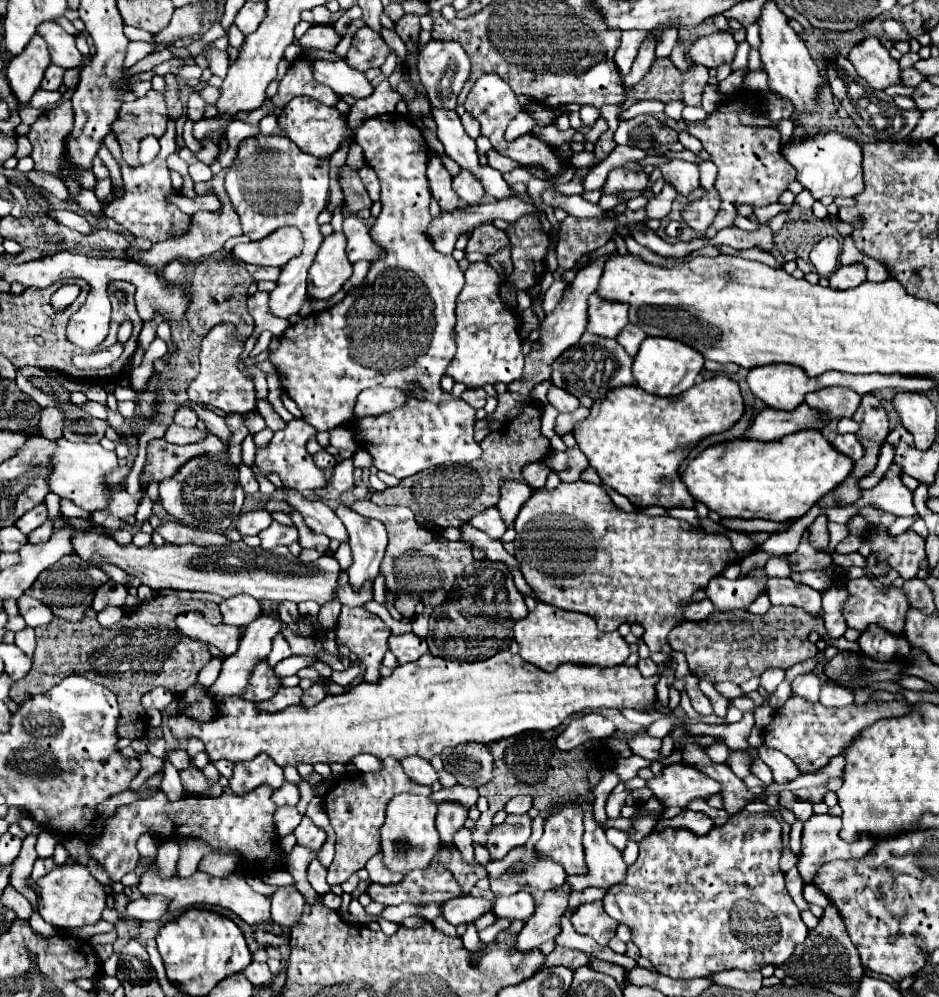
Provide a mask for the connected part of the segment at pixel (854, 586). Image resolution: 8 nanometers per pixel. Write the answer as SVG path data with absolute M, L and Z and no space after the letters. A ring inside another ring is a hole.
M862 575L858 579L842 579L842 585L848 583L848 599L842 607L844 619L848 623L848 627L864 631L870 623L876 623L880 627L884 627L890 633L902 635L904 633L904 619L906 619L906 611L908 611L908 599L904 597L904 591L900 587L880 587L876 583L872 583L870 577Z

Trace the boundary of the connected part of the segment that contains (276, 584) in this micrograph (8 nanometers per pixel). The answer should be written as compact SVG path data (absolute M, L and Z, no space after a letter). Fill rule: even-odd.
M88 531L88 533L76 533L76 537L72 537L72 547L74 553L78 553L84 561L106 561L112 563L120 569L124 569L128 575L138 577L144 585L160 591L160 589L184 589L184 591L208 591L208 593L216 593L220 597L232 597L232 595L240 595L240 593L248 593L256 599L270 599L270 601L284 601L290 599L294 603L300 601L316 601L318 605L324 605L332 593L338 589L336 579L338 579L338 571L340 565L334 557L320 557L314 563L302 563L298 557L294 557L290 553L288 547L276 547L272 551L266 551L260 547L258 551L246 549L244 541L238 543L228 543L224 547L198 547L198 545L162 545L156 547L154 543L146 545L146 547L136 547L134 543L130 545L118 545L116 541L112 541L112 537L108 533L96 533L96 531Z

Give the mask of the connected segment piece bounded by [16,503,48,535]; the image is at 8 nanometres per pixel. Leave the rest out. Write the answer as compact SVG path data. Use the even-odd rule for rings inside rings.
M40 503L40 505L36 505L34 509L30 509L28 513L24 513L24 517L20 517L20 521L16 521L16 527L18 527L24 535L28 535L28 533L34 531L36 527L40 527L40 525L46 521L46 517L48 517L46 505Z

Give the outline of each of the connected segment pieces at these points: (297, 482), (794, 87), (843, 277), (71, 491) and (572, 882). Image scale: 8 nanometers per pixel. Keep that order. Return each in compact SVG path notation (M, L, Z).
M292 419L290 423L286 423L284 429L276 431L270 445L266 449L258 449L256 451L256 465L260 467L260 471L266 477L270 472L276 472L284 487L292 487L298 491L306 491L306 489L320 489L327 483L326 477L321 469L319 469L313 461L312 456L306 456L306 447L308 439L314 437L318 431L312 429L312 425L308 425L302 419Z
M766 1L762 7L762 15L758 19L760 25L760 57L764 63L764 71L768 73L768 87L772 93L792 101L796 113L814 113L820 107L820 91L824 87L824 77L820 75L816 63L812 61L808 47L800 39L800 35L788 25L788 17L778 9L774 1Z
M862 263L858 265L846 265L846 267L838 267L832 275L830 275L830 287L832 289L852 289L860 283L866 281L866 269Z
M62 437L58 439L58 449L52 455L52 475L48 477L50 491L74 501L90 513L106 509L108 499L126 489L126 481L120 481L118 485L106 483L106 475L112 473L112 469L118 469L118 455L114 451L106 451L100 443L72 443Z
M584 811L584 851L588 875L572 875L566 877L566 882L572 890L580 891L587 887L612 887L620 883L626 875L626 863L622 853L608 843L604 831L596 825L590 811Z

